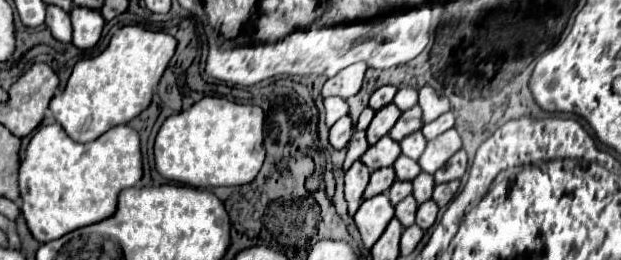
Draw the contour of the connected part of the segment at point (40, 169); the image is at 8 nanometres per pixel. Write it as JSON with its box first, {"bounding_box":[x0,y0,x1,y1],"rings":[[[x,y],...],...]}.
{"bounding_box":[20,122,142,240],"rings":[[[58,122],[42,124],[32,136],[20,168],[22,214],[36,240],[58,240],[72,230],[114,216],[120,192],[138,184],[142,176],[140,134],[134,128],[116,126],[100,140],[80,144]]]}

